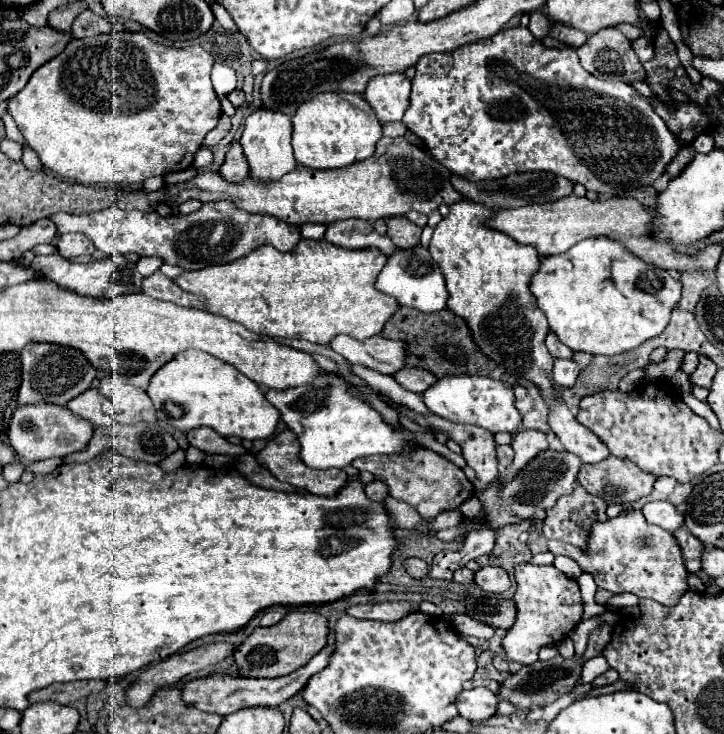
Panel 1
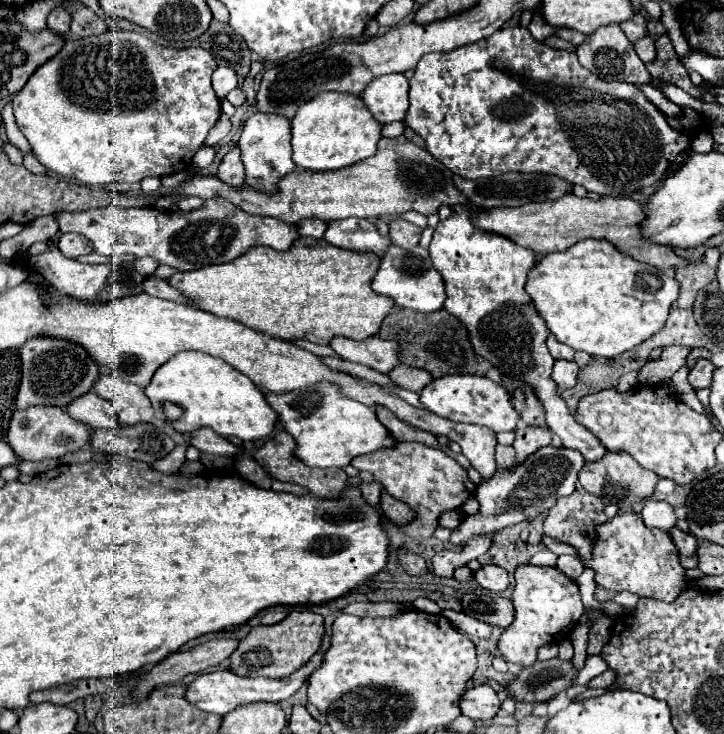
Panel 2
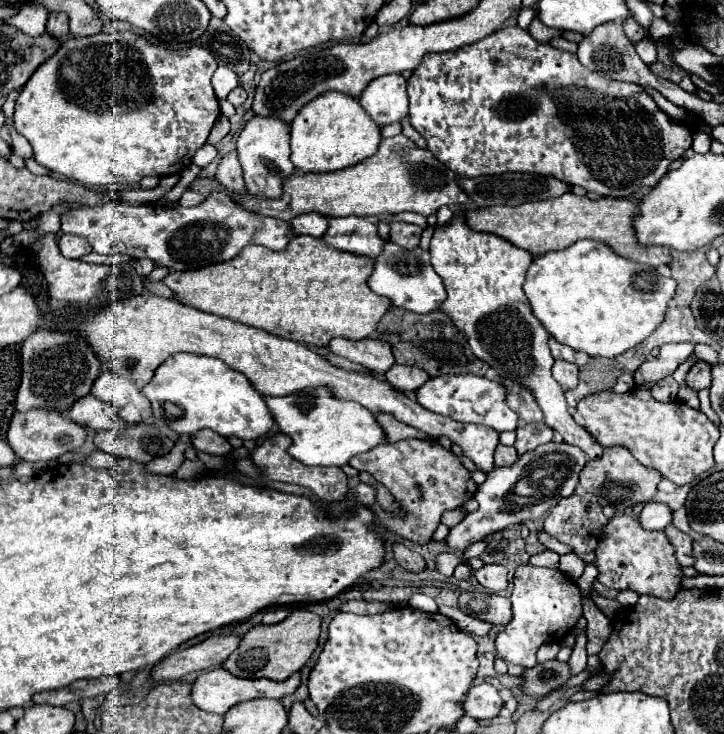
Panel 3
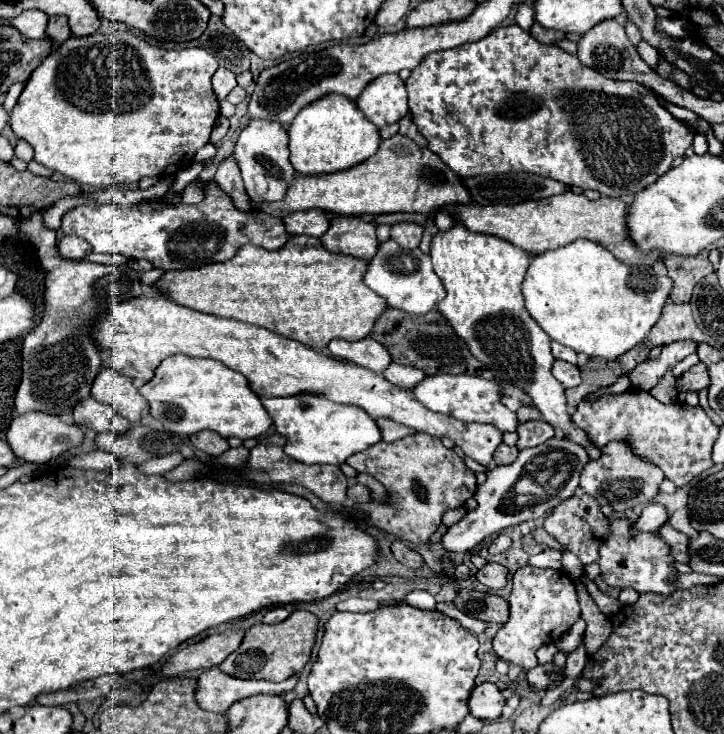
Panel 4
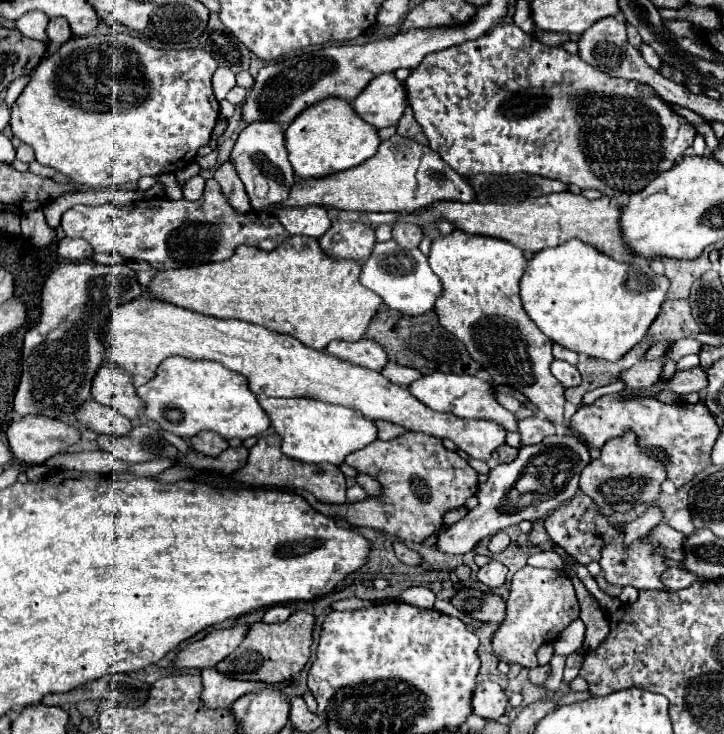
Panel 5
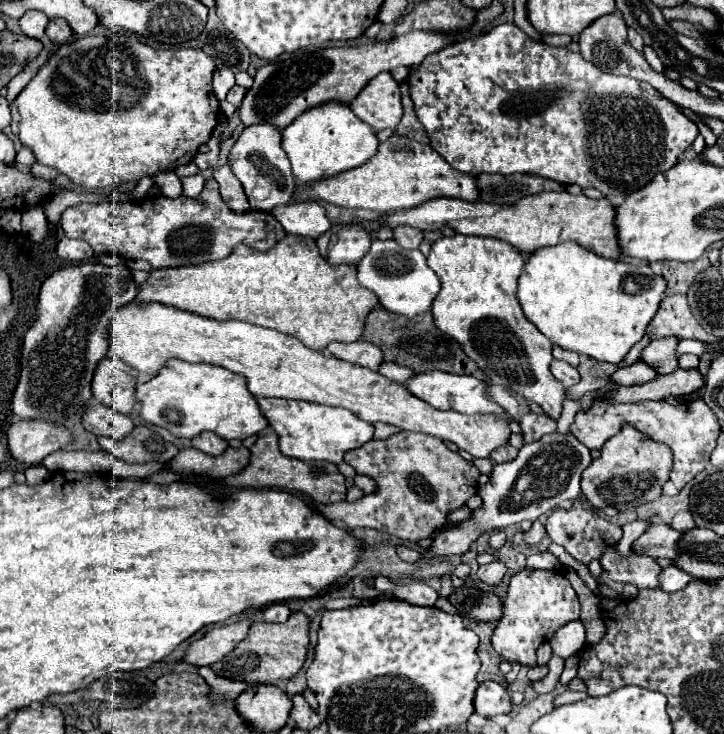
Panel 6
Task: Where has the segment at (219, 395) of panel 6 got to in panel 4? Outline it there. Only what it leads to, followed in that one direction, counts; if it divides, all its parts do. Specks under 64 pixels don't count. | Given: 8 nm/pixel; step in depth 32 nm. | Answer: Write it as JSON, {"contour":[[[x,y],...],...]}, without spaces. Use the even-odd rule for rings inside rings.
{"contour":[[[178,354],[170,356],[162,360],[154,378],[140,386],[138,392],[150,404],[148,414],[176,436],[192,436],[202,430],[212,430],[224,438],[236,436],[248,440],[258,438],[272,426],[270,416],[264,412],[258,396],[250,390],[248,380],[242,374],[220,366],[216,360]]]}

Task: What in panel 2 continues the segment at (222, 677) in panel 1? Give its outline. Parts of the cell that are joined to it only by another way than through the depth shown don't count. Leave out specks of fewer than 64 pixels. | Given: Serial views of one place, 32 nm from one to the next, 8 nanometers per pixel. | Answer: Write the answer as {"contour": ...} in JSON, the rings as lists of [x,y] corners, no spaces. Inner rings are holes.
{"contour":[[[320,652],[316,656],[312,656],[312,660],[306,664],[306,668],[296,670],[292,676],[284,678],[284,680],[268,680],[268,678],[240,678],[234,676],[228,670],[214,670],[214,672],[204,672],[200,674],[192,684],[188,684],[188,700],[198,706],[204,712],[214,712],[214,714],[228,714],[230,710],[234,710],[236,706],[242,704],[250,704],[250,702],[260,702],[260,700],[268,700],[268,702],[282,702],[286,698],[290,698],[304,682],[306,678],[320,666]]]}

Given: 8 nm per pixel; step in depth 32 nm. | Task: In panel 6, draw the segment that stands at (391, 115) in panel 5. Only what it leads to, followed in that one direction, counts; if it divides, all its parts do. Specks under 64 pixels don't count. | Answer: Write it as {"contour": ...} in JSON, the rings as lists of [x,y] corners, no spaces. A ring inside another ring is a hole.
{"contour":[[[388,72],[374,76],[374,80],[364,86],[364,92],[360,92],[348,106],[362,122],[374,130],[394,130],[402,118],[400,88]]]}

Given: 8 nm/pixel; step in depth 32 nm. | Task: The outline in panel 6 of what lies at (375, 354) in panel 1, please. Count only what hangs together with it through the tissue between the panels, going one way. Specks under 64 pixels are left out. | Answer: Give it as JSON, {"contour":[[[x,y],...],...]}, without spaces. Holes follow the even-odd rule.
{"contour":[[[356,340],[356,342],[332,342],[326,346],[326,352],[330,356],[336,356],[338,360],[346,360],[370,370],[378,370],[380,366],[380,348],[376,344],[368,344],[366,340]]]}

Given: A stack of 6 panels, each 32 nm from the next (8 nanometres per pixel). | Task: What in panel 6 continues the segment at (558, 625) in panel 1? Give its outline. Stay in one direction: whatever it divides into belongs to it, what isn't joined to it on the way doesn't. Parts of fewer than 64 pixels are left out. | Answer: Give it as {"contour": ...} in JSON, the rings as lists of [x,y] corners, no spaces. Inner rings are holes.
{"contour":[[[524,568],[510,578],[506,600],[502,602],[502,618],[492,634],[492,646],[498,656],[508,662],[520,662],[524,666],[536,664],[536,648],[542,642],[548,642],[552,634],[566,622],[576,620],[580,616],[580,606],[576,592],[566,574],[552,574],[562,570],[532,570]],[[530,586],[530,588],[528,588]],[[534,586],[552,586],[552,588],[534,588]],[[576,602],[576,604],[574,604]]]}

